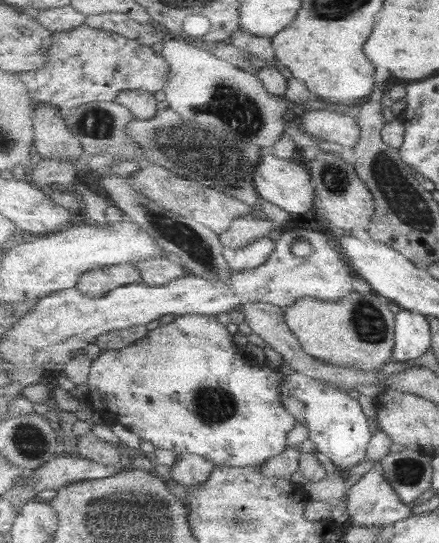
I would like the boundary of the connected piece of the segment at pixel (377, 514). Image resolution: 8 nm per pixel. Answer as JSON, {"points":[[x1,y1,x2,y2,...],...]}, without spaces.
{"points":[[380,465,371,469,347,491,346,501,348,522,357,526,389,526,401,520,407,520,411,515,411,508,404,503,393,484,389,483,385,470]]}

